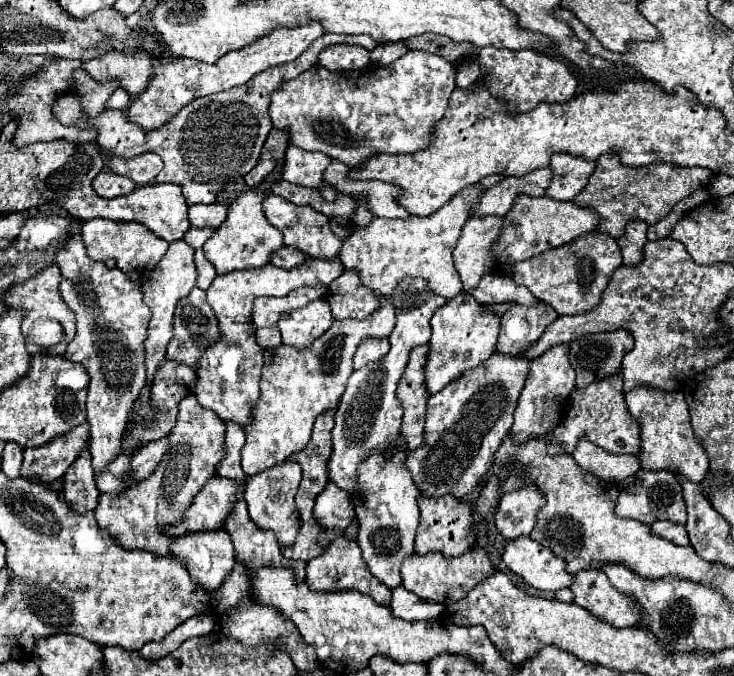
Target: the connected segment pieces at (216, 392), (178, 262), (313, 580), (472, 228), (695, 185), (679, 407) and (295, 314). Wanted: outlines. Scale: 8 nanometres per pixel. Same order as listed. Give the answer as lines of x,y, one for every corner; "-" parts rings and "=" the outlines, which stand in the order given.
308,259
296,269
280,269
276,265
256,267
254,271
234,271
230,275
216,275
214,283
208,287
208,301
218,317
222,339
202,355
198,363
198,387
196,397
198,403
206,409
212,409
222,421
234,421
240,427
246,427
250,423
250,407
258,401
260,391
260,371
264,365
262,347
254,339
254,331
244,325
250,321
252,301
260,295
270,297
284,297
290,291
298,287
316,287
318,283
330,285
340,273
342,263
336,261
324,261
324,259
=
174,241
170,243
166,255
158,263
158,267
150,273
150,279
144,283
142,293
144,293
144,303
152,311
152,319
148,323
148,337
144,343
146,351
146,387
142,387
142,395
138,395
130,415
142,415
146,423
150,423
150,415
154,415
154,409
150,407
150,379
154,379
154,371
162,365
162,359
166,355
166,343
174,337
174,327
172,327
172,317
174,317
174,307
178,305
178,299
184,299
192,289
196,287
196,265
194,265
194,249
186,245
184,241
=
338,537
336,541
332,541
322,555
314,557
308,567
306,567
306,585
312,589
312,591
342,591
342,589
358,589
360,593
366,593
370,595
372,599
382,599
386,597
388,589
378,581
374,579
370,573
368,573
368,567
360,555
360,547
356,541
348,541
348,539
342,539
=
470,217
462,227
462,235
454,249
454,267
462,279
464,291
472,291
482,275
494,267
490,247
498,237
502,217
=
602,155
596,161
596,171
590,175
588,185
574,197
574,203
598,211
598,233
608,233
618,239
630,221
644,221
648,225
664,219
678,201
690,197
694,191
708,185
712,171
706,167
674,167
668,163
654,163
648,167
626,167
618,155
=
636,387
626,393
626,405
640,425
640,453
636,455
642,469
650,471
678,471
686,479
700,483
708,473
708,455
694,441
688,407
682,391
656,391
650,387
=
322,299
308,303
302,309
288,311
278,319
278,329
282,333
282,343
292,347
308,347
334,323
330,305

